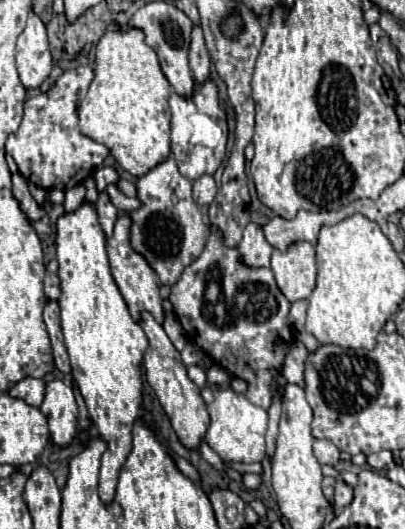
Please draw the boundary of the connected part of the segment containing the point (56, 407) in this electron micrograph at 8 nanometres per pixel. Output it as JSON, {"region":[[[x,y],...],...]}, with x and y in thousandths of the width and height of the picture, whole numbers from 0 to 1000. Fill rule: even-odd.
{"region":[[[151,718],[121,722],[101,779],[121,798],[131,839],[151,847],[170,843],[190,820],[190,764],[180,733]]]}

